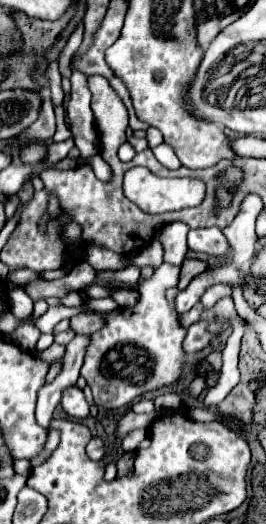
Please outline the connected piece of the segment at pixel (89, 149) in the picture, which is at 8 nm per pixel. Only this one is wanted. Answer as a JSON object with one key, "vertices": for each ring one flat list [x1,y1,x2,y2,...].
{"vertices":[[72,69,72,97,68,101,68,121,70,131,74,135,74,145,80,149,82,159,90,159,100,151,98,133,90,109,90,93,88,93,88,75]]}

